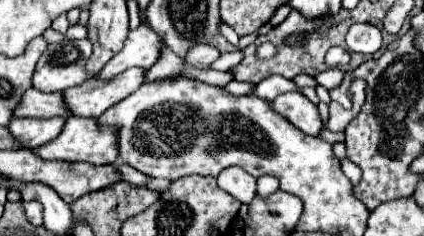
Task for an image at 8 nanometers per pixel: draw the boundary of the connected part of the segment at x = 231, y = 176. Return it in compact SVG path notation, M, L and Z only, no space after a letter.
M237 167L223 169L217 177L217 185L219 189L227 191L229 195L237 197L241 203L247 203L247 205L257 195L257 179Z

